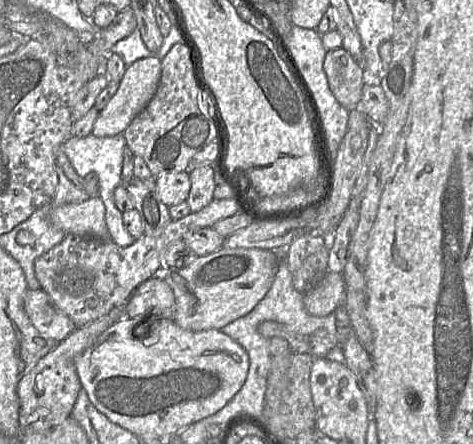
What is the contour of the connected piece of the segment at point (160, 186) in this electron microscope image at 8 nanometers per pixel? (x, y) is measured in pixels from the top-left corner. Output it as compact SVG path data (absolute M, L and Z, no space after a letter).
M186 171L164 172L155 177L156 192L167 206L174 206L186 201L191 188L189 173Z

